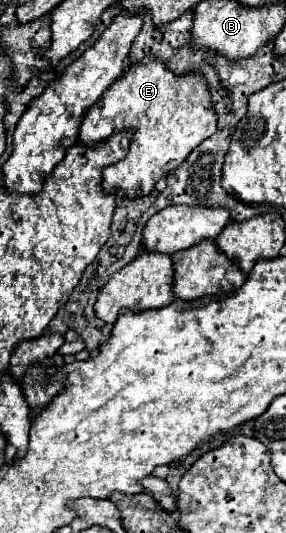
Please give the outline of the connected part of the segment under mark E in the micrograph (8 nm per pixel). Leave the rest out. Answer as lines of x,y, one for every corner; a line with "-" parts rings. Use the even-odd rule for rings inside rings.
145,56
139,64
131,64
123,72
119,82
109,86
109,90
105,90
105,94
101,94
101,98
89,110
89,114
85,114
81,130
79,130
79,140
87,146
95,146
97,142
109,138
109,134
115,134
115,132
121,132
127,128
135,130
131,146
129,146
129,154
121,162
111,164
103,170
103,188
105,190
113,190
113,188
123,190
125,196
137,198
137,196
149,194
155,188
155,184
159,182
159,178
163,178
171,170
175,170
189,156
189,152
195,146
199,146
205,138
209,138
217,130
217,114
211,108
211,96
209,96
205,78
195,72
173,74
157,56

